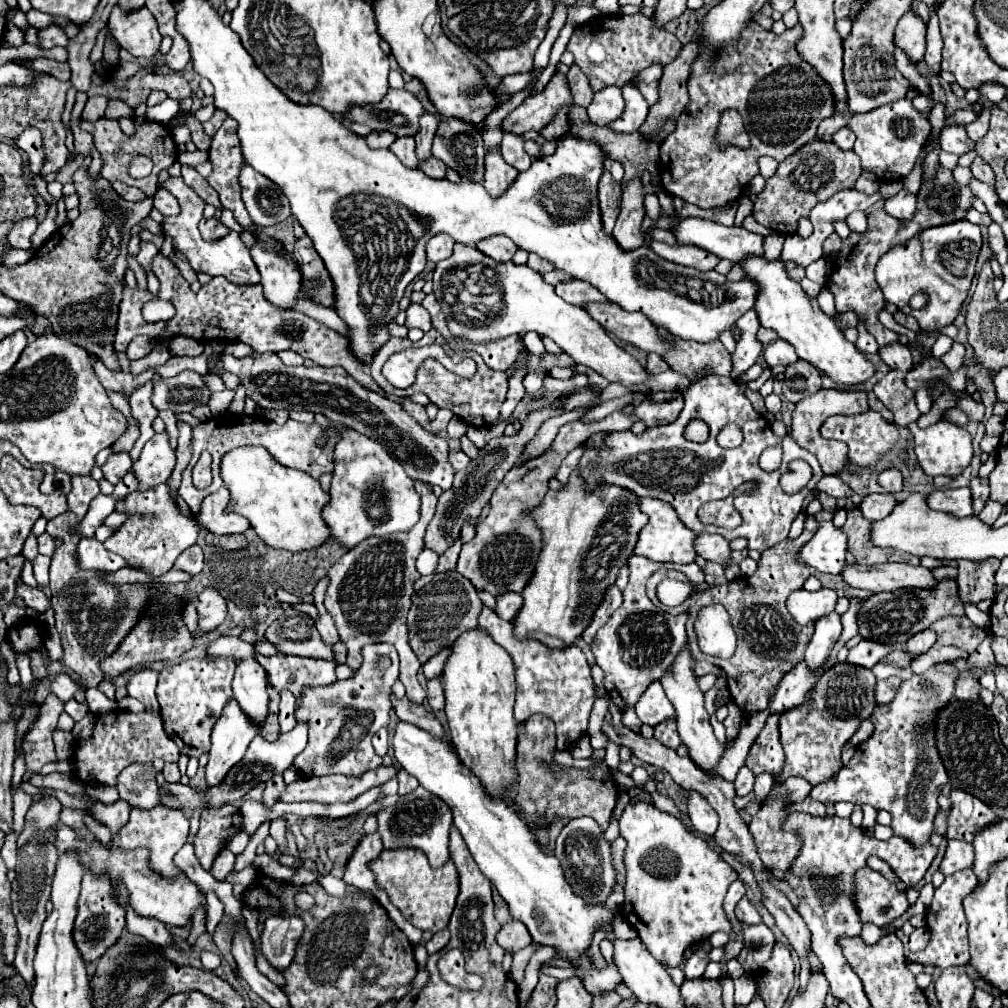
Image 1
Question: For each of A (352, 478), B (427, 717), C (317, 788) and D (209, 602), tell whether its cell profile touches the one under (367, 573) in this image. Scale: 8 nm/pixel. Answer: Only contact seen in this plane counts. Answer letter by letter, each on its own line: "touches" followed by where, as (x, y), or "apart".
A: touches (398, 531)
B: touches (412, 701)
C: apart
D: apart

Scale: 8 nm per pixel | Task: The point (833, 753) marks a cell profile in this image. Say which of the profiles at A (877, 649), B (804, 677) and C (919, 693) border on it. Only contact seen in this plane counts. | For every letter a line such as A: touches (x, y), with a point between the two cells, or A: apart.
A: touches (858, 665)
B: touches (793, 708)
C: touches (829, 778)

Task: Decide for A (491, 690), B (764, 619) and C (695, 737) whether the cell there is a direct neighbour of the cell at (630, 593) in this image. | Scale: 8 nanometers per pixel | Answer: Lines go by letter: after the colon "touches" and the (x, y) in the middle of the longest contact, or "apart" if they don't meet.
A: apart
B: touches (685, 624)
C: touches (672, 661)

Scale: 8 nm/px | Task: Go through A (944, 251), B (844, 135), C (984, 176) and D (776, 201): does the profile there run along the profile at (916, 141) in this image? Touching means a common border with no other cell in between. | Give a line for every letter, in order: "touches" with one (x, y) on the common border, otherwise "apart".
A: apart
B: touches (853, 133)
C: apart
D: touches (859, 158)

